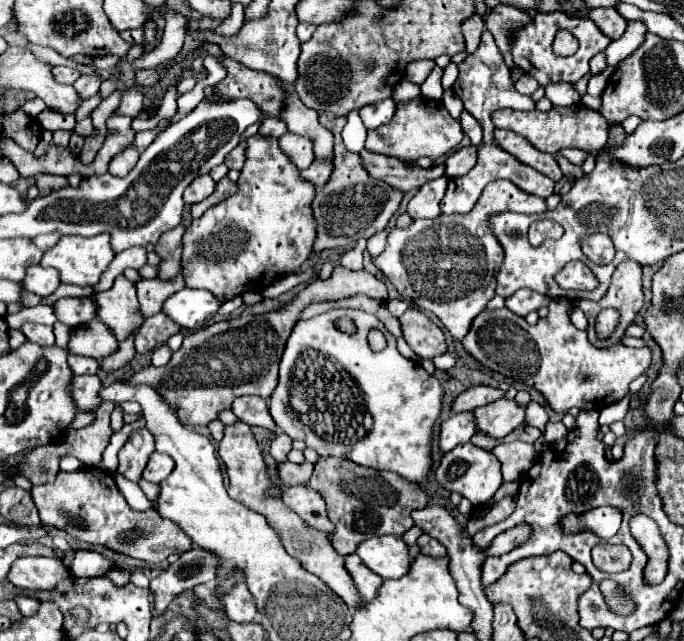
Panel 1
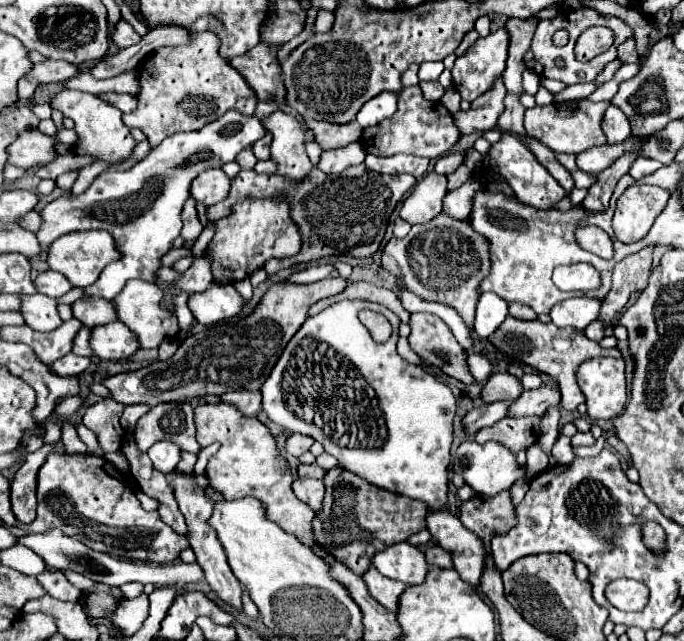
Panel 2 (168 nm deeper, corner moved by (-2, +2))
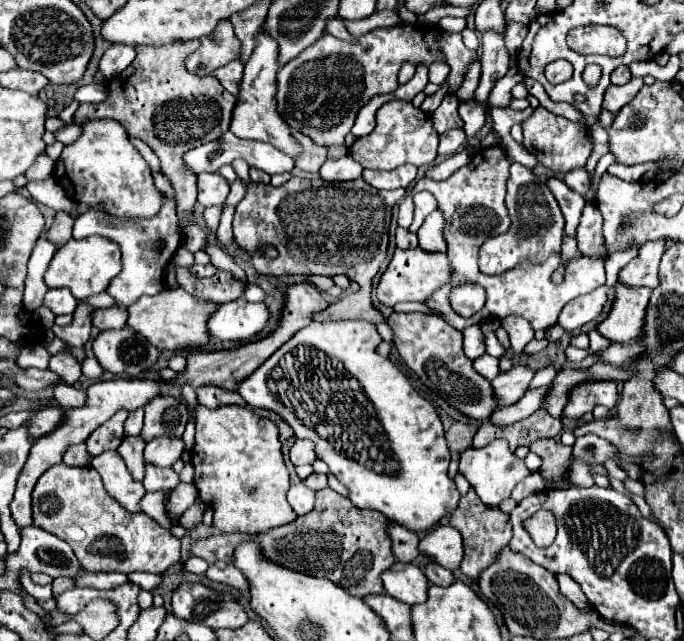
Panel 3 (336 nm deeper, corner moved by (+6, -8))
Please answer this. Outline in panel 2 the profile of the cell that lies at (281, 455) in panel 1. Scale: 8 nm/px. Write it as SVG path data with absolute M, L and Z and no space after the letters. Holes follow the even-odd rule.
M293 433L289 439L287 439L287 453L291 453L291 455L295 455L295 457L301 457L303 453L307 453L309 451L309 447L313 445L315 441L313 441L313 437L305 437L305 435L301 435L301 433Z

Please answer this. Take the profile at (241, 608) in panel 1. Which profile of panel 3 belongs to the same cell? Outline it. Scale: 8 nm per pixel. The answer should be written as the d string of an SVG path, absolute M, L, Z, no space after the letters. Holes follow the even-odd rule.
M147 467L145 479L143 479L145 491L163 491L165 493L165 503L179 483L181 483L179 475L173 469L159 469L159 467Z

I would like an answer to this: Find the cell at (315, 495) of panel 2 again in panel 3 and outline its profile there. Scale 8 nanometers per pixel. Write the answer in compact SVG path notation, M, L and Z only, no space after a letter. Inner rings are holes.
M295 483L295 485L291 485L291 489L287 493L287 501L297 515L305 515L315 505L315 493L309 487L305 487L303 483Z

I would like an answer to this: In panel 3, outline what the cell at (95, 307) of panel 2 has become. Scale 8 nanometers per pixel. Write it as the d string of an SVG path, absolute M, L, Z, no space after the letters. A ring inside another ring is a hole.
M107 307L107 309L91 311L91 325L95 325L99 331L123 329L125 319L127 319L127 315L125 315L125 309L121 309L121 307Z

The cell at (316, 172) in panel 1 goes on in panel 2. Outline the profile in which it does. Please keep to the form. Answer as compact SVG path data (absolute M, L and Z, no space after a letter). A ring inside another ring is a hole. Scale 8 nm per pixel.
M349 143L345 147L339 147L339 149L331 149L331 151L325 151L321 155L321 161L319 161L319 169L323 173L343 173L345 169L357 165L357 163L363 163L365 161L365 149L359 145L359 143Z

